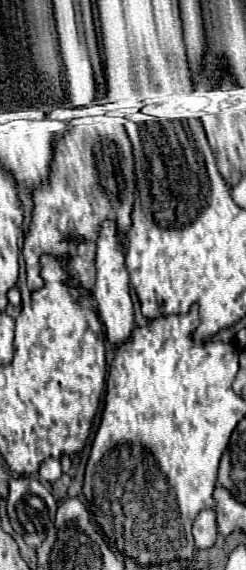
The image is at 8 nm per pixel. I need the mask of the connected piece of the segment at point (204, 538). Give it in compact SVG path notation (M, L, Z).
M204 509L198 513L198 517L194 519L192 535L198 549L208 549L214 545L218 531L216 531L216 519L214 519L212 509Z

